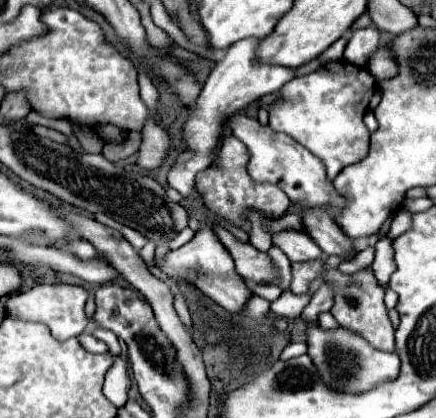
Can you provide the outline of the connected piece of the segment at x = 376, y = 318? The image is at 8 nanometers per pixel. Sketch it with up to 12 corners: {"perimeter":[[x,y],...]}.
{"perimeter":[[368,268],[324,272],[336,286],[330,310],[342,328],[394,352],[384,290]]}

